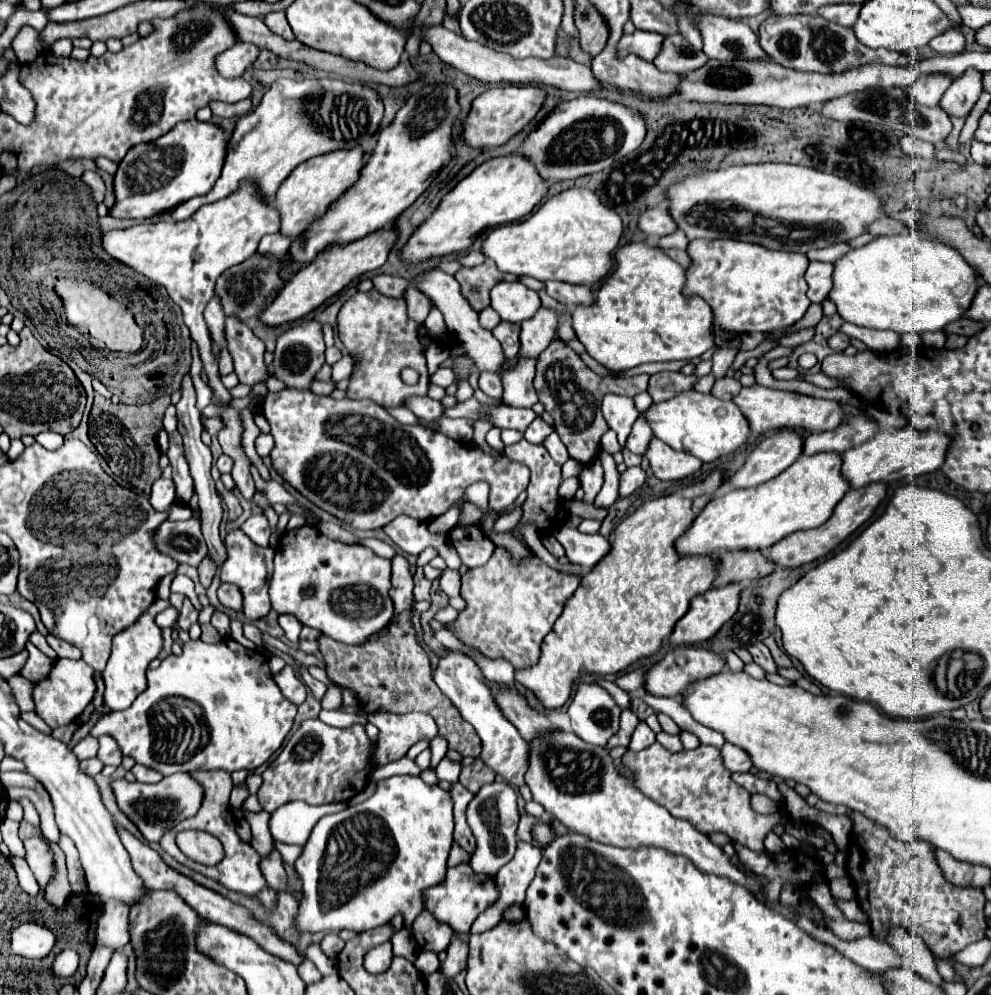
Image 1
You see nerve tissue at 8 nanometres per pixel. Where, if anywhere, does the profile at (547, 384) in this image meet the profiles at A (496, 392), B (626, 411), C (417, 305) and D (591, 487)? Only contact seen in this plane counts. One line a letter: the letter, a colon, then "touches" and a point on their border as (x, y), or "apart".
A: apart
B: touches (601, 401)
C: apart
D: touches (590, 461)

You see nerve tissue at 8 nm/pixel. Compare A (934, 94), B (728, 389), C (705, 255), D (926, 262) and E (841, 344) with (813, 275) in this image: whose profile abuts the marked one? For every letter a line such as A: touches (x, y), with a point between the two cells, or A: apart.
A: apart
B: apart
C: touches (804, 274)
D: touches (832, 280)
E: apart

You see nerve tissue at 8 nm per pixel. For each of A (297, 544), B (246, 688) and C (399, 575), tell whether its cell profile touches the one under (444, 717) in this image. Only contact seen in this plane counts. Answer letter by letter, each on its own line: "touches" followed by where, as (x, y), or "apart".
A: touches (343, 642)
B: apart
C: touches (402, 611)

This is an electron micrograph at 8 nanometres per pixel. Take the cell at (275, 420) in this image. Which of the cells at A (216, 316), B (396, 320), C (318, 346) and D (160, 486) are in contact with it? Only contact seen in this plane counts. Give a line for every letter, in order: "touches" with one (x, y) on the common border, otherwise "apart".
A: apart
B: touches (367, 399)
C: touches (298, 388)
D: apart

